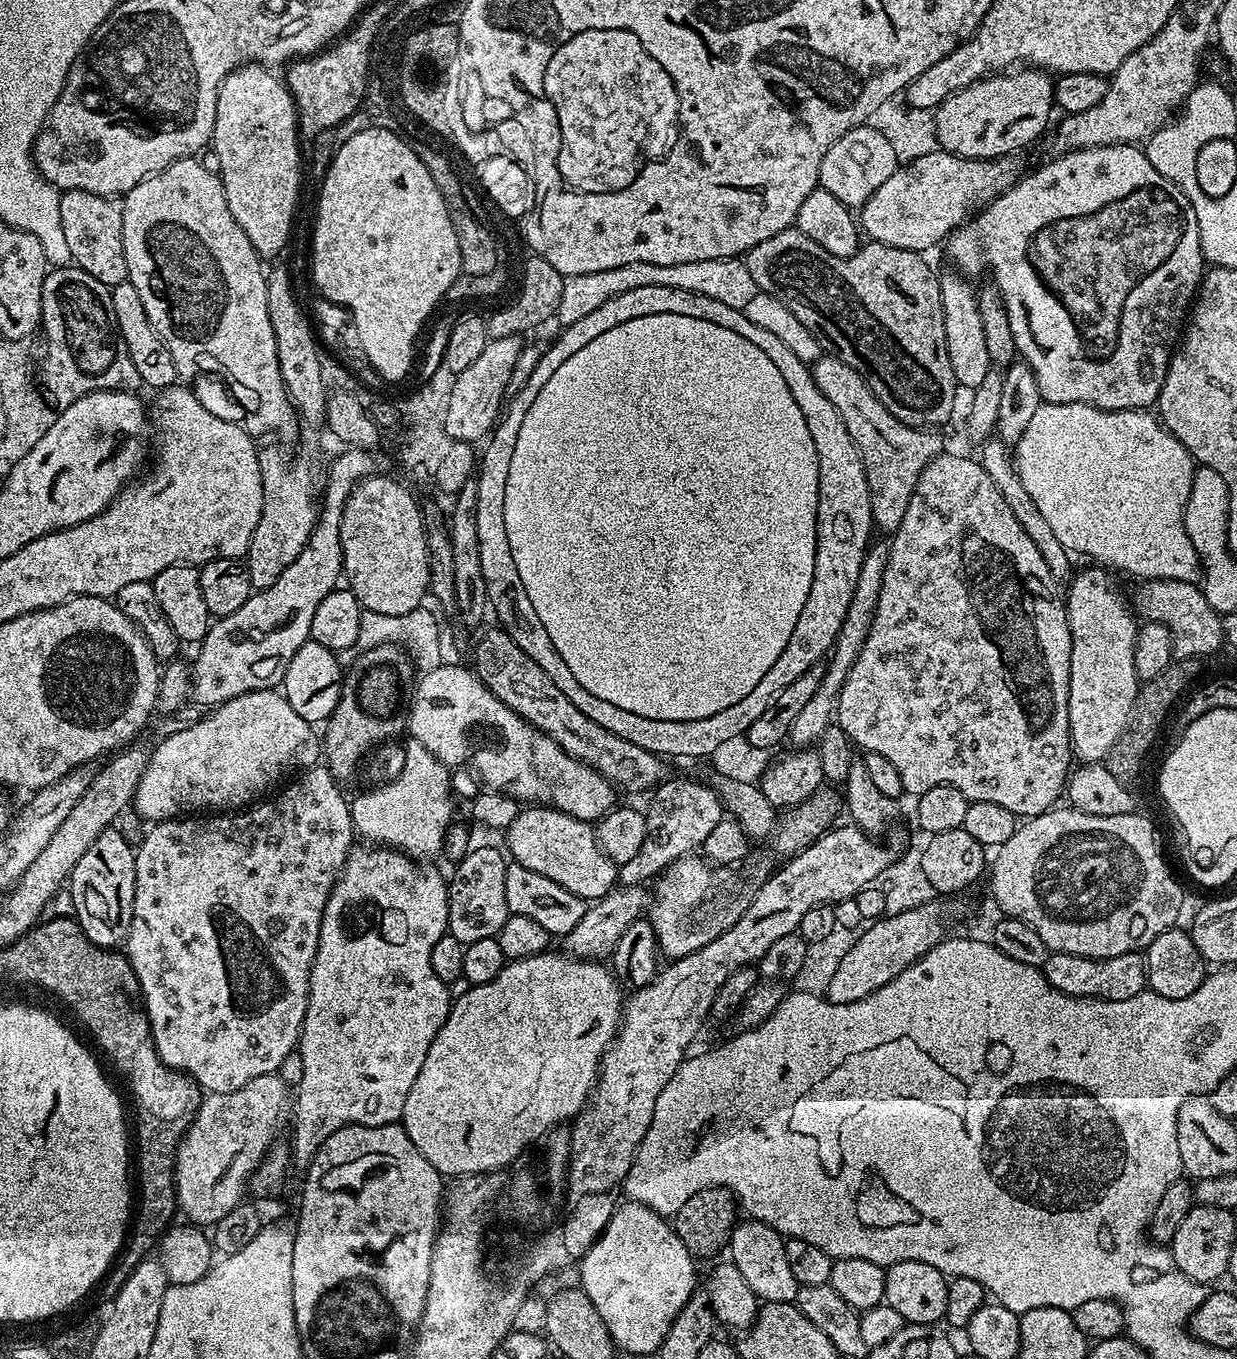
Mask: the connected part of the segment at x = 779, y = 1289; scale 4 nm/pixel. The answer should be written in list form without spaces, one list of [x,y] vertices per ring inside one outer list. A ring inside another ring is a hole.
[[[751,1218],[741,1219],[728,1237],[727,1255],[739,1273],[746,1278],[746,1285],[753,1291],[757,1301],[770,1304],[791,1304],[795,1301],[798,1285],[786,1262],[784,1241],[785,1237],[779,1232]]]

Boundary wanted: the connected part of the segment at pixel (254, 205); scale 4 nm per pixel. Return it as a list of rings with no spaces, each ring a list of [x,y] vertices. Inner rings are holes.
[[[245,64],[231,72],[220,84],[214,114],[211,151],[218,154],[219,177],[224,183],[226,202],[234,222],[246,230],[250,246],[262,258],[276,256],[292,236],[292,219],[296,216],[296,203],[300,200],[300,140],[296,122],[296,104],[288,92],[287,83],[275,76],[263,64]]]

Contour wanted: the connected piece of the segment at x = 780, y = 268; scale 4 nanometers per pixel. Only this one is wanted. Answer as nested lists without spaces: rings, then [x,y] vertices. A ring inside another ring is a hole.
[[[794,226],[774,234],[774,238],[766,238],[766,242],[758,242],[758,246],[754,246],[743,257],[744,265],[750,270],[757,289],[771,296],[777,296],[790,310],[790,314],[794,314],[794,318],[798,318],[798,322],[802,322],[802,326],[806,326],[806,330],[810,330],[810,334],[814,334],[814,338],[827,355],[836,356],[842,362],[846,362],[846,366],[850,366],[850,370],[858,370],[858,374],[862,374],[862,378],[878,398],[878,402],[882,402],[882,406],[886,406],[886,410],[890,410],[890,414],[894,414],[894,418],[898,418],[912,428],[935,429],[940,426],[936,424],[947,425],[949,423],[957,382],[954,378],[954,370],[950,370],[950,354],[946,354],[946,326],[942,314],[940,276],[932,273],[931,266],[924,259],[925,257],[919,252],[902,250],[898,246],[886,246],[875,242],[861,243],[860,249],[852,256],[838,258],[826,250],[822,250],[822,246],[818,246],[818,242],[806,238],[806,234],[799,232]]]

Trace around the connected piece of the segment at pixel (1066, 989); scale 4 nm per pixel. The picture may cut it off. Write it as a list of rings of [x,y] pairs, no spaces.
[[[1054,952],[1049,955],[1042,971],[1054,990],[1067,996],[1089,996],[1092,1000],[1122,1002],[1126,998],[1134,998],[1139,992],[1145,991],[1148,983],[1148,966],[1140,952],[1118,954],[1118,958],[1102,958],[1101,960]]]

